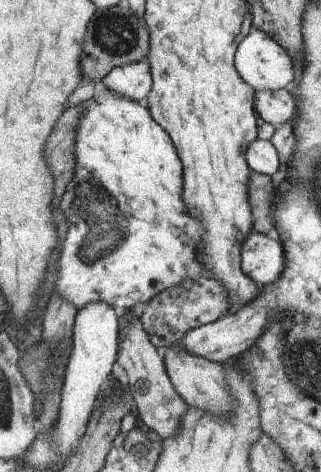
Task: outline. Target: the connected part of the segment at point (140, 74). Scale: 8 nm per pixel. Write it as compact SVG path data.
M148 60L115 67L102 80L108 90L135 100L147 98L151 92L153 81Z

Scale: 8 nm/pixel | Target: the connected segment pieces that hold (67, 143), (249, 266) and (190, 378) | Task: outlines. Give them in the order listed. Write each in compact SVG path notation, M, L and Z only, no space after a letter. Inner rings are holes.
M87 104L69 107L64 113L46 146L46 159L56 182L56 195L52 208L60 206L67 192L68 184L74 180L78 160L75 149L78 130Z
M251 231L242 244L242 267L261 288L280 279L286 256L277 236Z
M180 345L163 351L166 369L176 391L191 406L217 413L220 417L232 411L232 396L227 386L227 377L224 364L214 363L206 358L190 353Z

